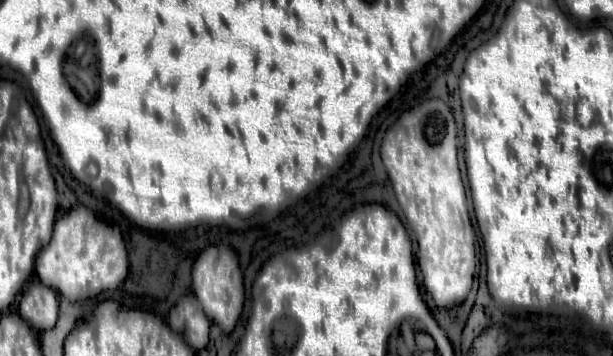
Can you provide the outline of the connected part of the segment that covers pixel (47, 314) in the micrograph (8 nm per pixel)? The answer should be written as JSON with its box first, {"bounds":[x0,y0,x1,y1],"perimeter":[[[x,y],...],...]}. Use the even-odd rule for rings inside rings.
{"bounds":[19,279,59,333],"perimeter":[[[39,279],[29,281],[19,303],[21,319],[41,333],[41,331],[49,331],[55,327],[57,313],[59,313],[57,293],[45,287]]]}

